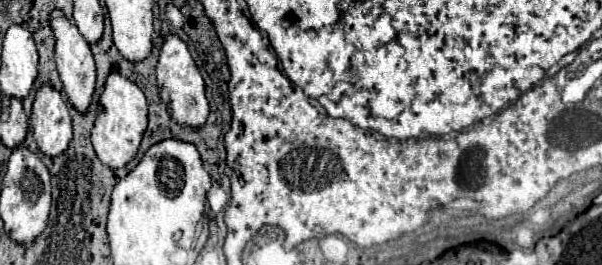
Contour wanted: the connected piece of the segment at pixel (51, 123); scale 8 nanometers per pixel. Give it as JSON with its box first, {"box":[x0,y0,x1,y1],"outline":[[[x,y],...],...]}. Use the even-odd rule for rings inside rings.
{"box":[31,86,71,156],"outline":[[[43,86],[33,102],[31,114],[33,138],[39,150],[47,156],[59,156],[71,142],[71,116],[61,92]]]}

